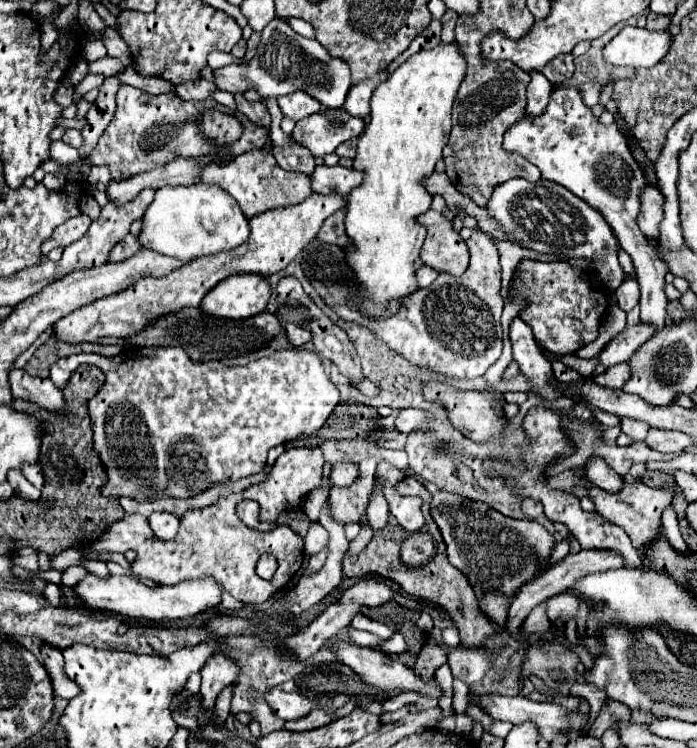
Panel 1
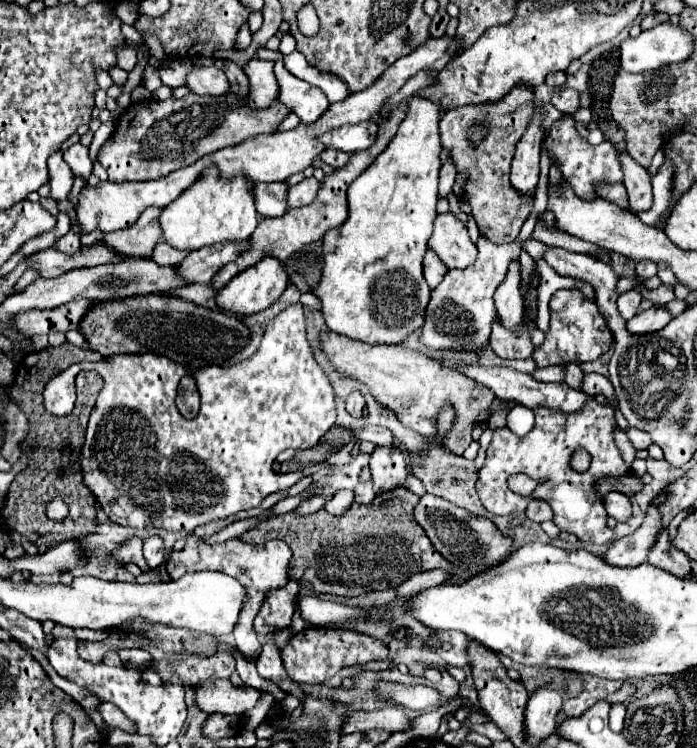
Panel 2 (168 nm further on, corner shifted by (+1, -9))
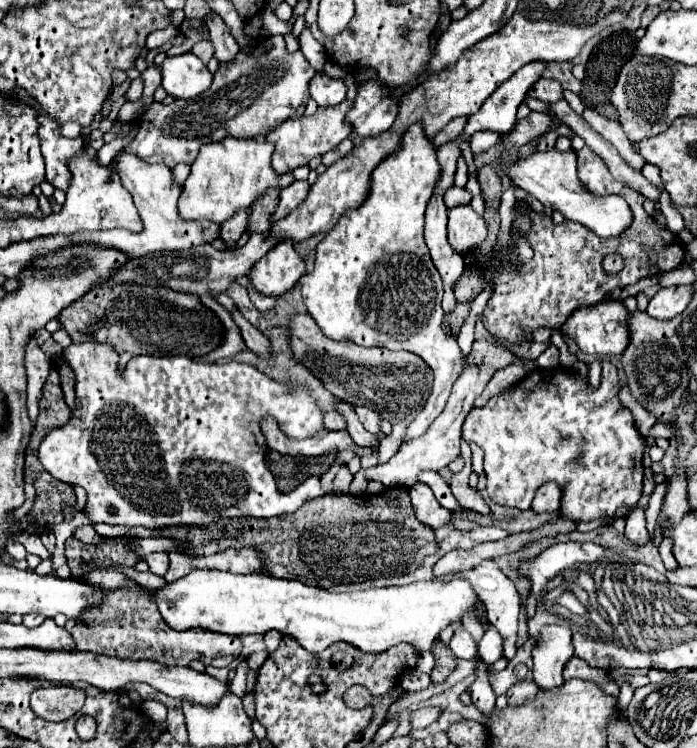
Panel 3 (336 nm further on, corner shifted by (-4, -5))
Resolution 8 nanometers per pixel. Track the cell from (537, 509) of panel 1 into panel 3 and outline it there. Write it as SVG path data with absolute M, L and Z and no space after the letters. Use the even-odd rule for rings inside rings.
M546 482L536 490L532 510L534 512L550 512L556 514L560 510L560 500L562 500L562 490L556 482Z

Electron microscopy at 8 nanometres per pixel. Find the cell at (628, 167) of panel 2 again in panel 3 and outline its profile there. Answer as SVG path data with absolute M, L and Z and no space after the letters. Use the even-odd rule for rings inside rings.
M586 108L582 116L598 134L602 134L618 150L618 154L622 154L622 158L626 158L626 162L630 162L630 166L634 166L634 170L642 170L644 168L644 164L646 164L644 158L634 150L632 142L624 134L620 122L608 120L608 118L600 116L598 112L594 112L590 108Z

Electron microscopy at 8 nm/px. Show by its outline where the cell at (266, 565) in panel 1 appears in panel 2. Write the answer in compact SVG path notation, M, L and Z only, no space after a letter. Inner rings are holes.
M289 582L285 588L269 590L265 594L263 606L255 616L257 632L275 632L291 626L291 616L295 612L295 600L299 594L299 584Z

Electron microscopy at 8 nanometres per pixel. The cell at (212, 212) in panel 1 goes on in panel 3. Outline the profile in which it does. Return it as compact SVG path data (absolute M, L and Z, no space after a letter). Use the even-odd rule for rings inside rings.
M224 138L222 142L206 144L200 148L198 158L192 164L192 172L182 186L178 200L178 212L186 220L210 220L222 224L236 216L238 210L246 210L270 188L286 188L294 182L292 173L282 176L270 168L270 154L274 146L264 140L236 140Z

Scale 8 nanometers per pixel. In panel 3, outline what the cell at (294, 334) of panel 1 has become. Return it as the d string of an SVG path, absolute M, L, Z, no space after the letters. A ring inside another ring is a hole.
M86 342L86 344L72 344L70 348L64 348L64 358L68 360L68 364L72 366L75 374L75 393L76 404L78 404L78 416L74 420L70 420L66 426L62 426L60 430L52 430L40 444L38 448L38 456L42 466L58 480L68 482L68 484L78 484L86 490L88 494L88 504L86 504L86 512L90 516L92 522L106 522L106 524L120 524L120 526L146 526L146 528L170 528L170 526L206 526L210 522L220 522L222 518L240 518L240 516L248 516L248 518L270 518L270 516L280 516L280 514L288 514L298 510L306 500L310 498L318 498L322 496L320 492L320 480L316 476L309 476L302 486L294 488L290 494L282 494L276 486L276 480L268 468L266 462L266 438L262 434L262 418L264 416L272 416L278 424L280 430L294 440L306 440L310 438L310 426L312 426L312 436L318 434L318 430L324 430L324 410L318 406L316 398L310 394L308 386L298 384L292 386L290 382L278 382L270 376L266 376L264 372L260 372L258 368L254 368L252 364L244 364L244 362L226 362L226 364L208 364L208 362L196 362L190 356L134 356L128 362L128 368L122 376L118 376L118 352L114 346L110 344L96 344L96 342ZM254 430L258 430L258 442L256 442L256 434ZM152 468L160 468L158 474L154 476ZM140 480L140 482L138 482ZM144 480L144 482L142 482ZM146 484L146 486L144 486ZM110 508L114 508L114 512L110 512Z

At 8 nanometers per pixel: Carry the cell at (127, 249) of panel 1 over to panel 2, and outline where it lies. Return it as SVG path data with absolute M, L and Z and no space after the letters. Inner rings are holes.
M147 208L133 228L121 230L117 234L107 234L105 242L109 242L113 250L121 250L121 254L127 256L149 256L153 246L161 240L161 210L163 208Z

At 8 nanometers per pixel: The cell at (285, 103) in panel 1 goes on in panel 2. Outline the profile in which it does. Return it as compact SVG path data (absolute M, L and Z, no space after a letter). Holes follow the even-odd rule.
M283 58L275 60L275 78L281 86L281 102L285 102L285 106L301 118L301 122L315 122L329 108L329 100L323 90L287 72Z

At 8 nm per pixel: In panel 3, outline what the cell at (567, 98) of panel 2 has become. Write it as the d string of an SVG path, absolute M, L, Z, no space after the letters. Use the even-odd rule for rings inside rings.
M540 78L528 92L528 96L538 98L546 104L554 104L558 100L562 100L562 88L558 80L548 80L548 78Z

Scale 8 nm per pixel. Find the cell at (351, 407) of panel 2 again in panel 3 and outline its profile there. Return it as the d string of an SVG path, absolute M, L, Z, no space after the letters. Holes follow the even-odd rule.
M356 406L354 412L358 414L360 422L364 424L364 428L366 428L368 432L372 432L372 434L380 434L380 426L378 426L380 416L378 416L374 410L370 410L370 408L366 408L366 406Z

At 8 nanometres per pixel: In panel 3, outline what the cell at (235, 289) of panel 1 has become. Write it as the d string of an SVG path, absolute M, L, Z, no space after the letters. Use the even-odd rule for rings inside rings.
M290 240L276 244L250 270L250 282L262 296L282 296L294 288L304 274L304 260L294 252Z

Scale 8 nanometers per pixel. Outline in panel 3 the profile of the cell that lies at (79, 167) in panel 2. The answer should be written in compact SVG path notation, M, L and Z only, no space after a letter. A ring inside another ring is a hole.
M46 114L38 116L40 122L41 151L45 159L46 180L58 188L66 190L70 186L70 168L66 162L84 148L84 138L64 138L60 135L61 125L55 120L46 120Z

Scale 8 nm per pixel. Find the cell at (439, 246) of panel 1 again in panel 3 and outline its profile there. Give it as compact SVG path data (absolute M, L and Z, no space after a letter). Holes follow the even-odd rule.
M456 206L448 212L448 242L458 254L480 248L486 238L486 220L470 206Z

